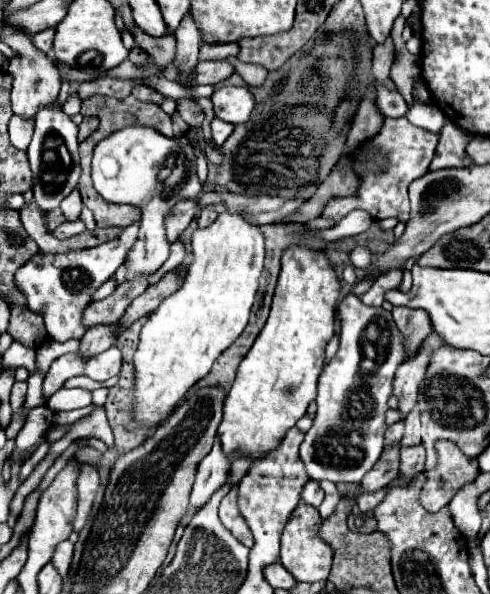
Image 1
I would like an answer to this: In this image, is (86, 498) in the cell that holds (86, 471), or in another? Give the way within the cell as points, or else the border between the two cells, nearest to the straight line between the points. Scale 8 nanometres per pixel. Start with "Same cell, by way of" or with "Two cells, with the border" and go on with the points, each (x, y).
Same cell, by way of (86, 485)

